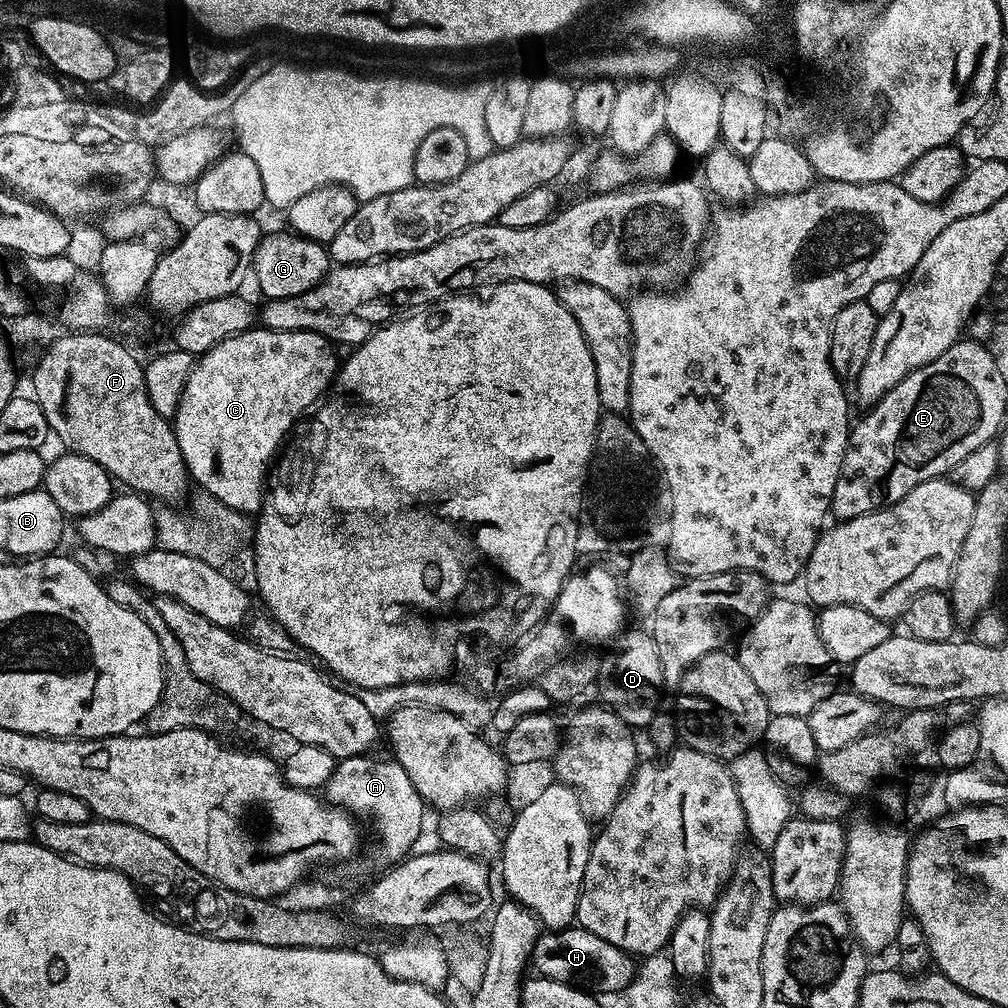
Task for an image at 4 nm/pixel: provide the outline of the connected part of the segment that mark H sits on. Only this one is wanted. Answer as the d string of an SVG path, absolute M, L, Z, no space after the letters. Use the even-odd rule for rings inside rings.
M569 926L559 930L545 931L536 940L532 950L531 967L547 980L557 980L563 984L583 986L588 990L620 992L632 982L636 975L637 961L618 946L590 934L590 930L579 926Z

